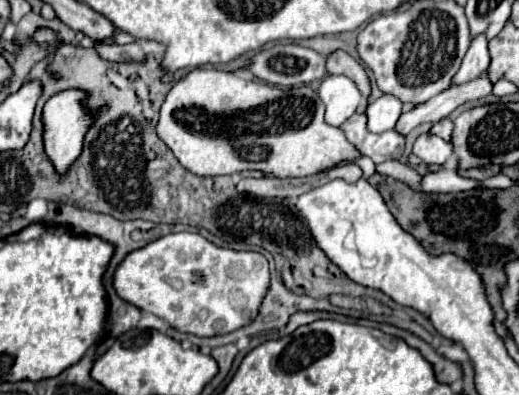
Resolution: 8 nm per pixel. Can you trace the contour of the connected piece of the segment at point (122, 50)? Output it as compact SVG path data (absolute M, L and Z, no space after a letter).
M95 41L95 51L99 57L107 61L141 61L143 51L139 49L139 43L133 41L129 45L107 45L103 41Z

